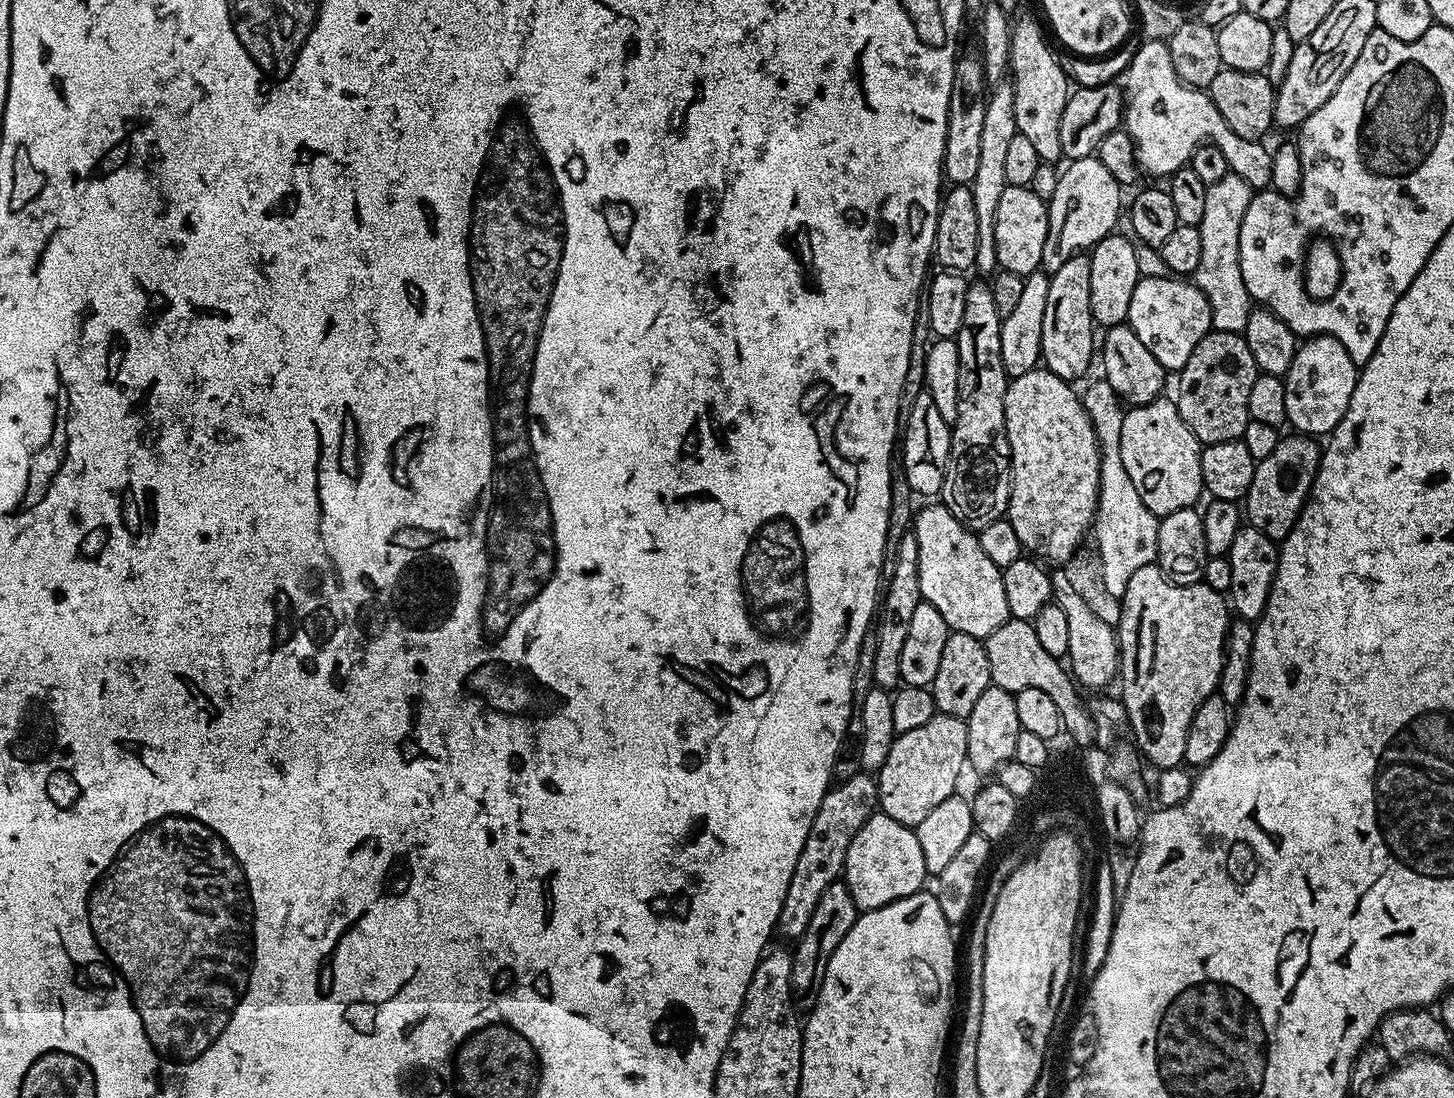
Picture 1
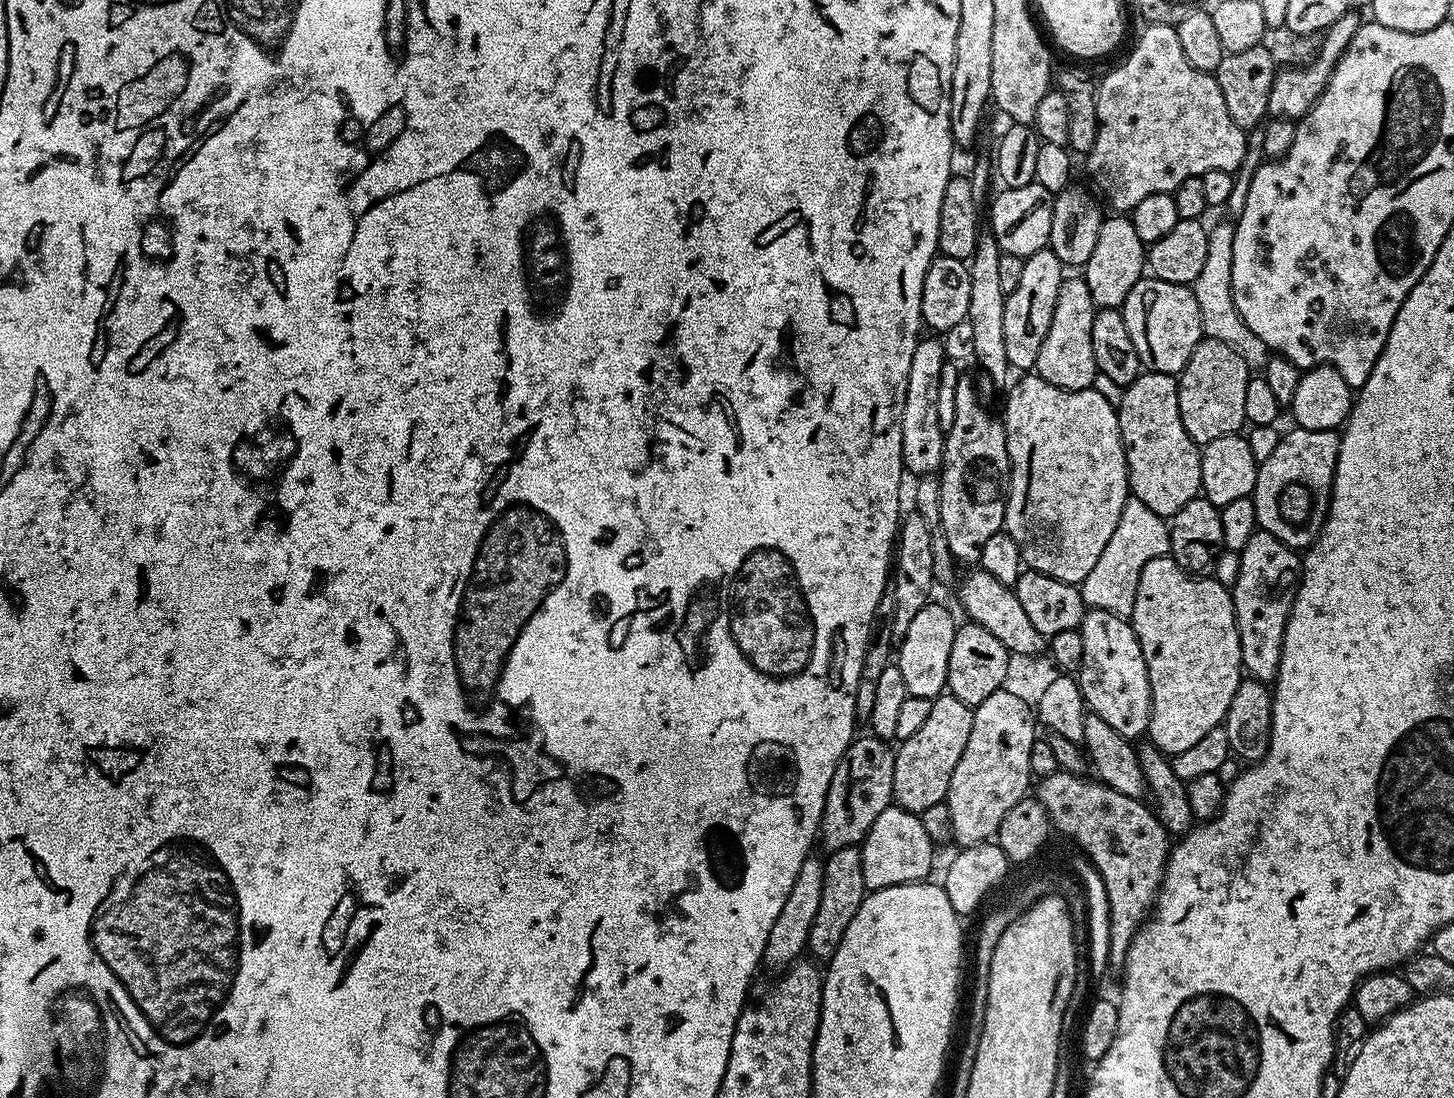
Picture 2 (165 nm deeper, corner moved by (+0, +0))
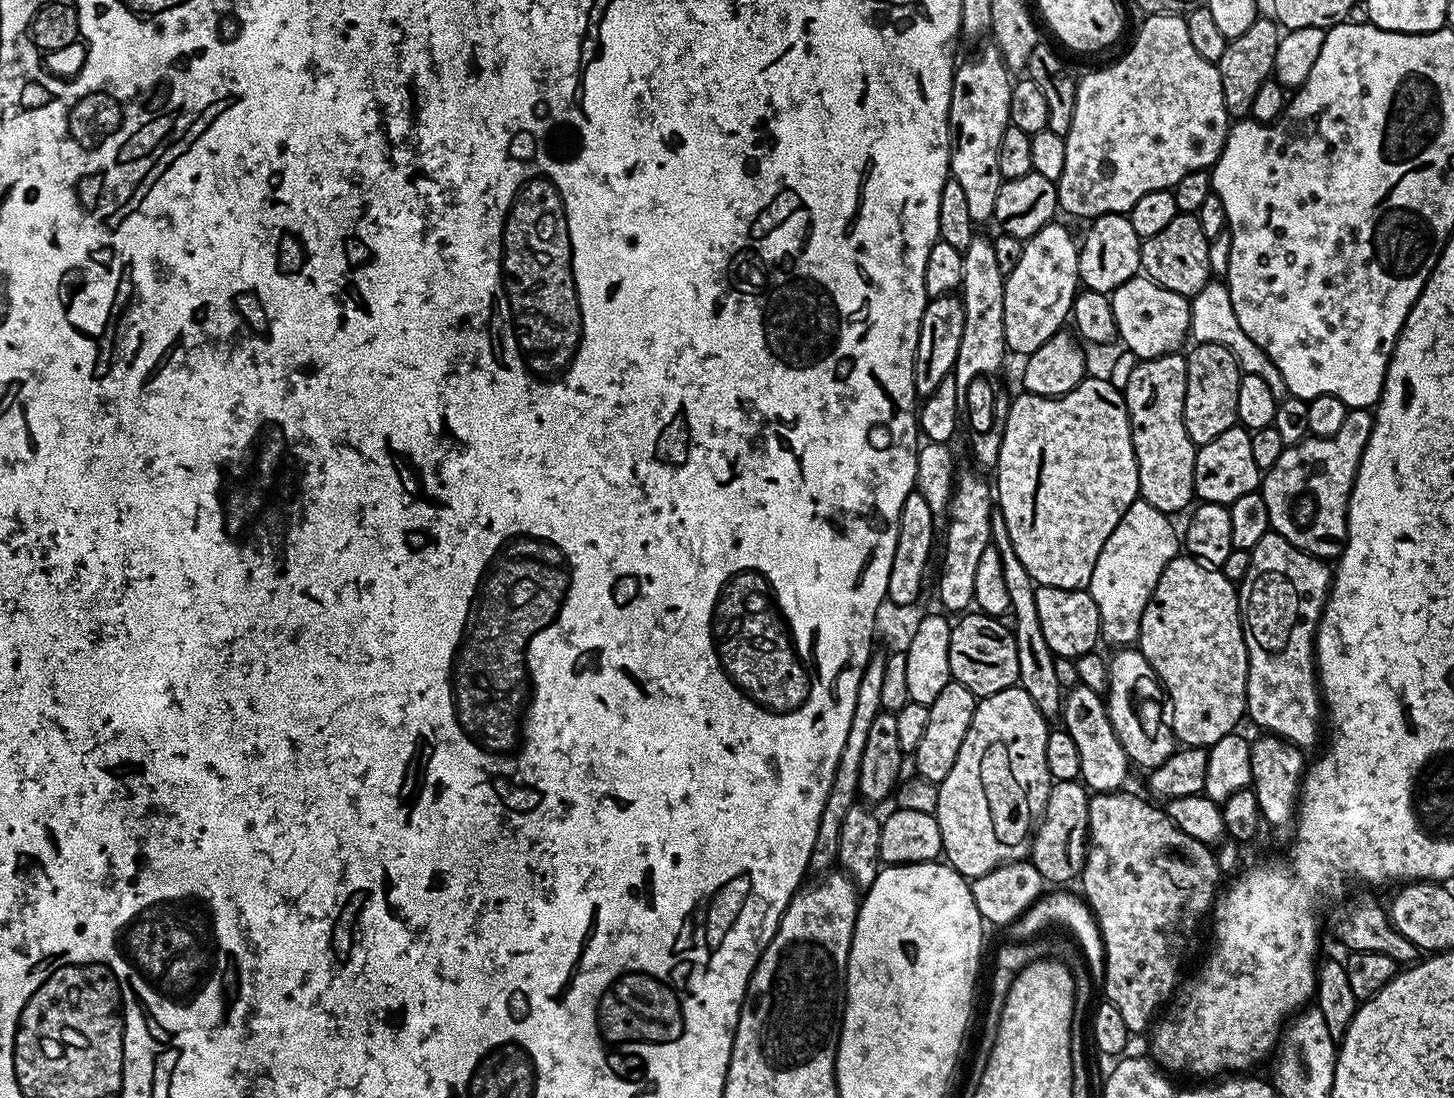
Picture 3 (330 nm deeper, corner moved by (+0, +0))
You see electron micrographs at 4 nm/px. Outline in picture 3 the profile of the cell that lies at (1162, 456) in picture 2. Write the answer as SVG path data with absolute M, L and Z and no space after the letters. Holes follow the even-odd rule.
M1180 354L1141 360L1134 370L1130 370L1130 382L1126 382L1122 389L1138 462L1139 499L1169 514L1180 512L1184 507L1187 509L1193 503L1196 490L1194 462L1197 445L1192 443L1190 434L1186 434L1184 425L1187 369L1187 359Z

